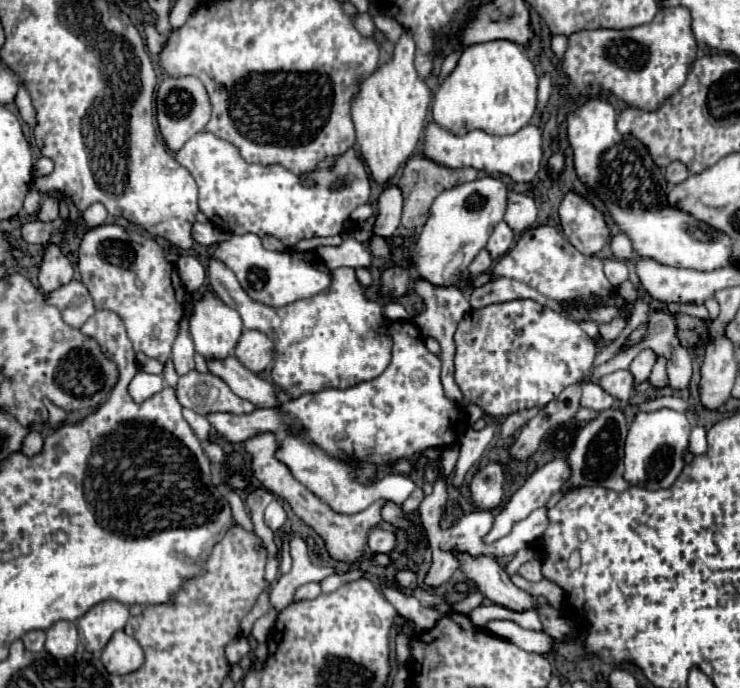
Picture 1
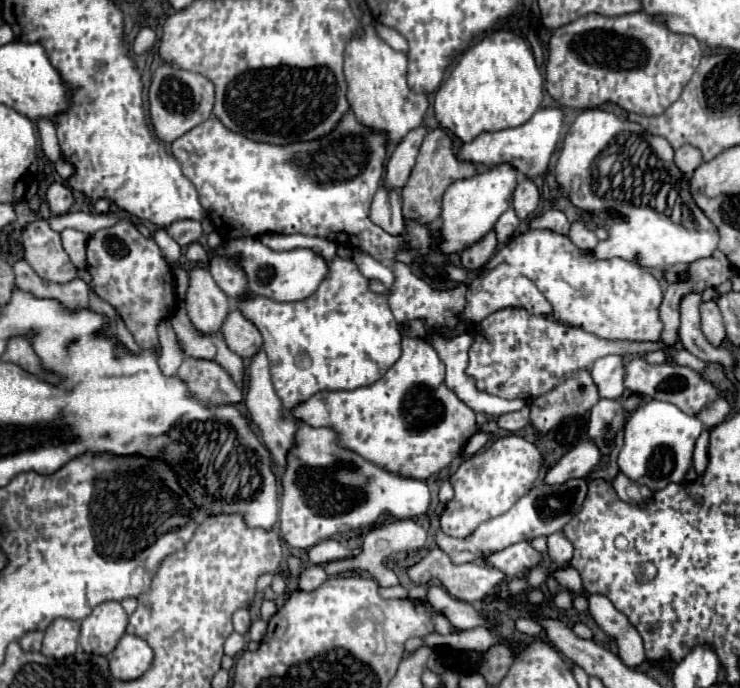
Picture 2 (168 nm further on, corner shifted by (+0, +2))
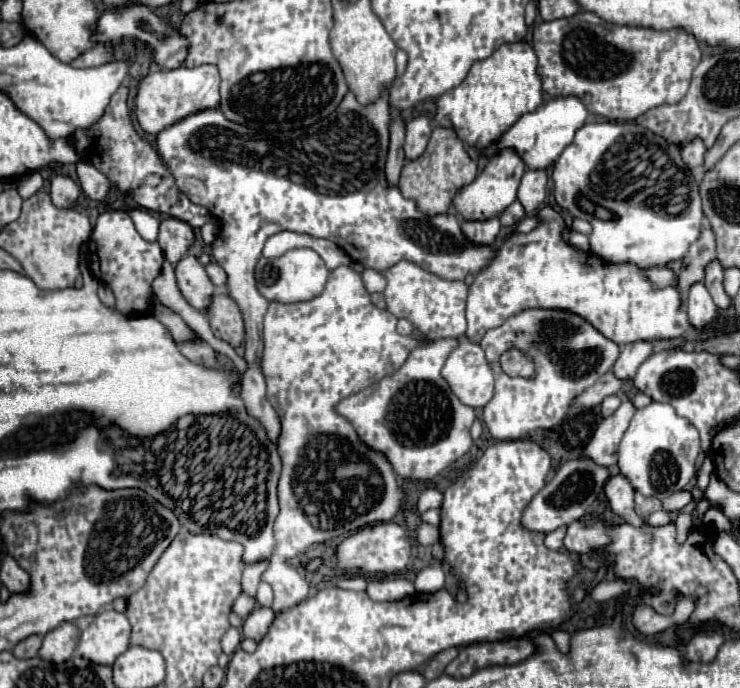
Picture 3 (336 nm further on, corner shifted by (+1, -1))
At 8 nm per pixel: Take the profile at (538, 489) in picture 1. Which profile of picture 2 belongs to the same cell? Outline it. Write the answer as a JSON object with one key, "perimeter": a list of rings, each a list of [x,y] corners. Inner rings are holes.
{"perimeter":[[[587,440],[575,446],[573,450],[569,450],[553,468],[549,468],[543,482],[549,486],[555,486],[573,478],[583,478],[587,472],[591,472],[599,464],[601,464],[601,454],[597,446]]]}

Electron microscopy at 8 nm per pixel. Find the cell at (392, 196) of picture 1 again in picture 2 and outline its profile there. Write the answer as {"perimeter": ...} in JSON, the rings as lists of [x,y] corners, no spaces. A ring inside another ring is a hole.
{"perimeter":[[[423,126],[415,128],[407,134],[407,138],[403,138],[401,144],[397,144],[397,148],[385,168],[385,176],[383,176],[383,186],[387,190],[401,190],[407,184],[407,178],[415,164],[417,150],[419,150],[425,134],[427,134],[427,130]]]}

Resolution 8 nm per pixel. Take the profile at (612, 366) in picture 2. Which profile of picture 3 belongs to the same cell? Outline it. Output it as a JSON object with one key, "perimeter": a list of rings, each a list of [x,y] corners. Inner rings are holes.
{"perimeter":[[[636,341],[636,343],[628,343],[622,345],[620,357],[614,363],[614,373],[618,373],[618,377],[622,379],[632,379],[638,371],[638,367],[652,355],[652,341]]]}

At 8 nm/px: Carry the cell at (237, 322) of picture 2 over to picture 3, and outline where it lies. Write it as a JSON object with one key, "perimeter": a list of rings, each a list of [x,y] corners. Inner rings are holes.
{"perimeter":[[[226,293],[212,295],[212,301],[206,309],[210,327],[218,339],[228,341],[232,347],[238,347],[244,341],[244,321],[238,305]]]}

